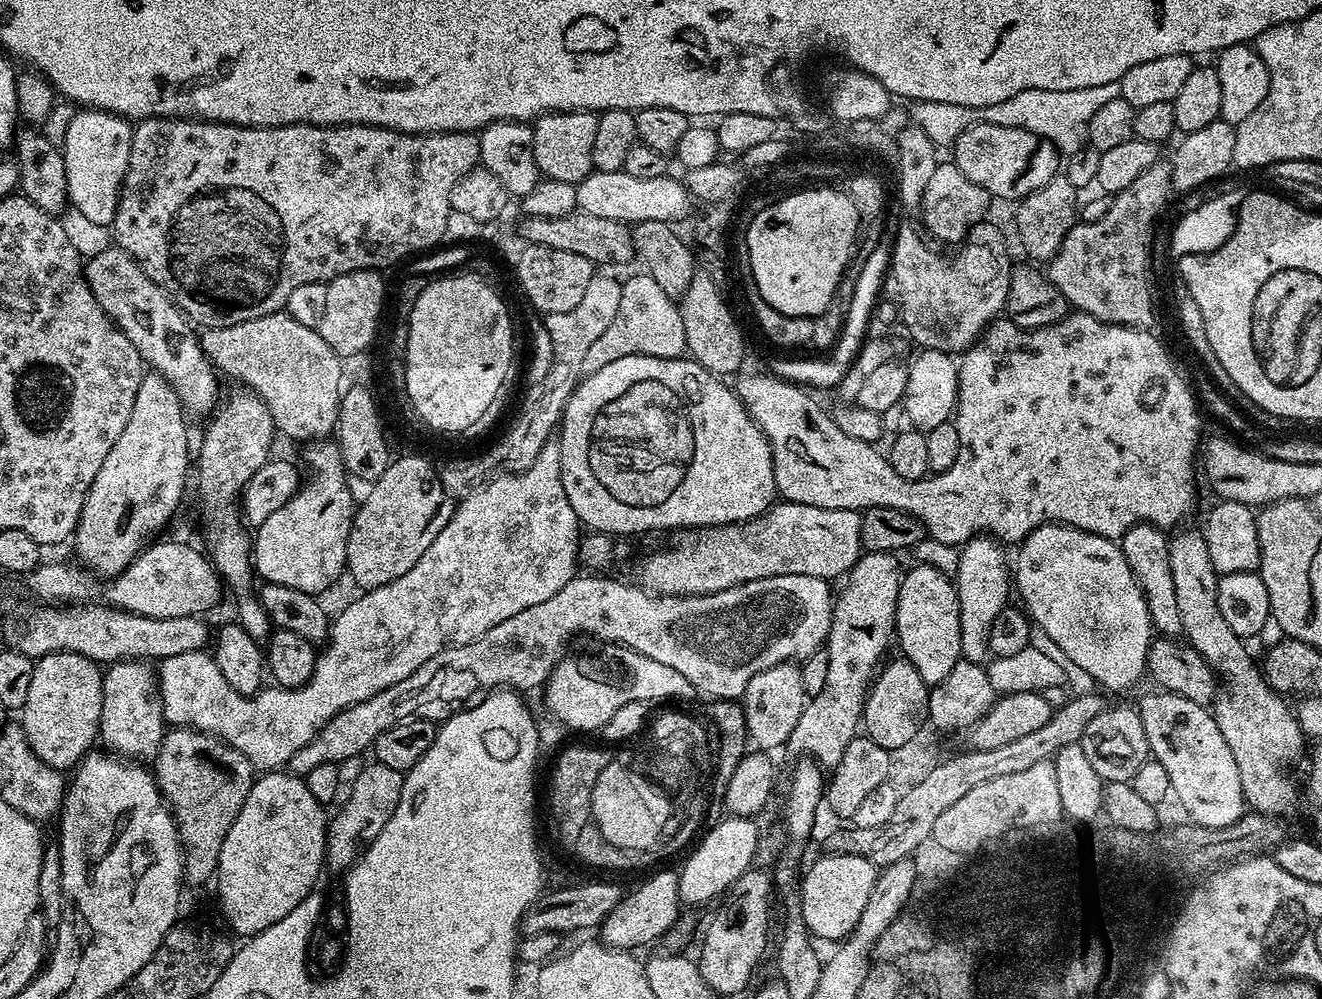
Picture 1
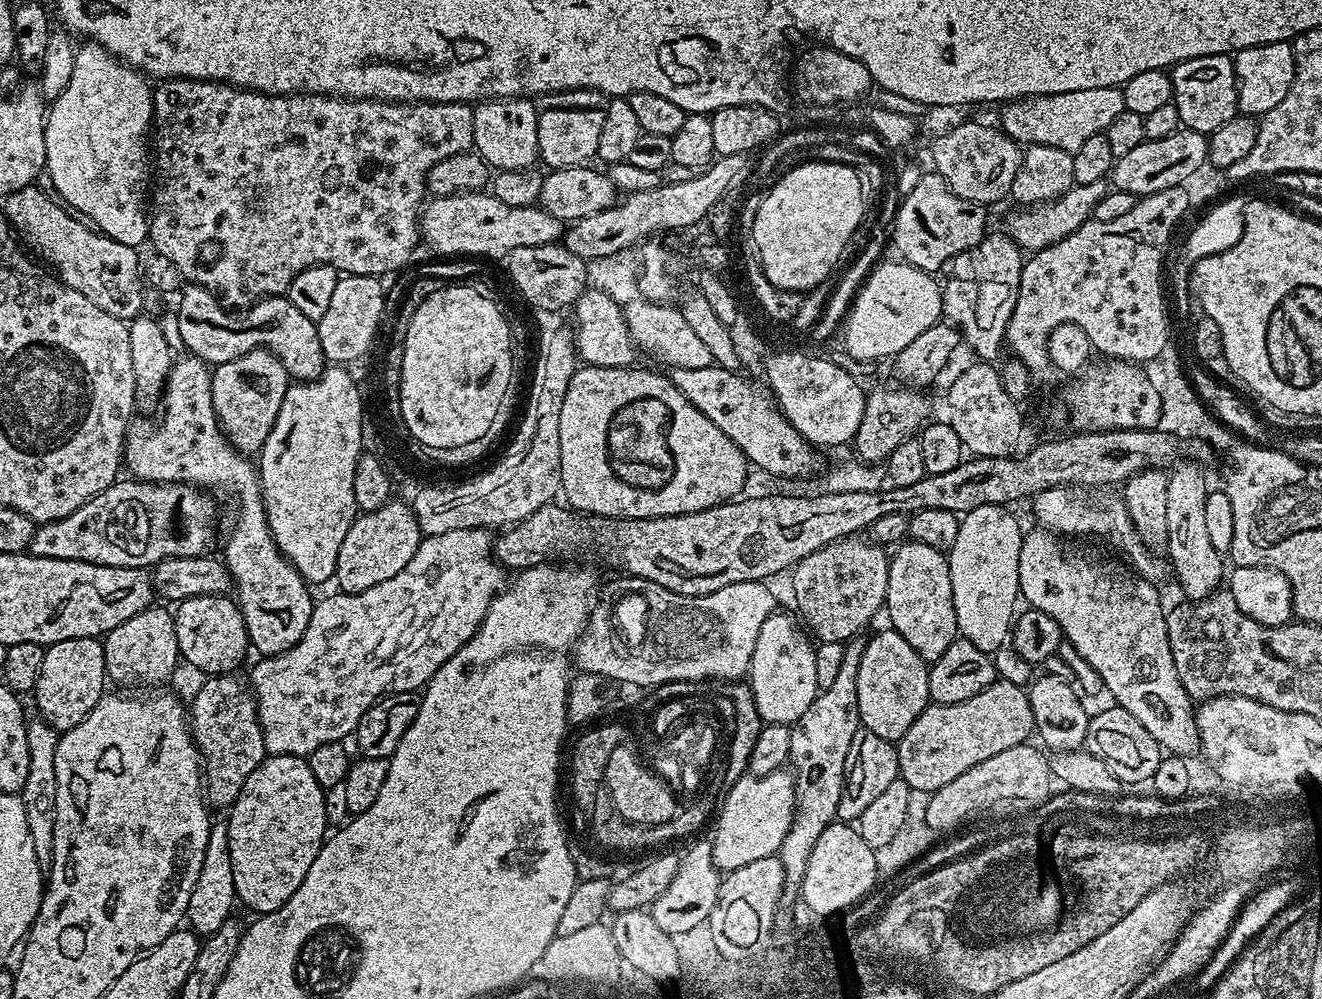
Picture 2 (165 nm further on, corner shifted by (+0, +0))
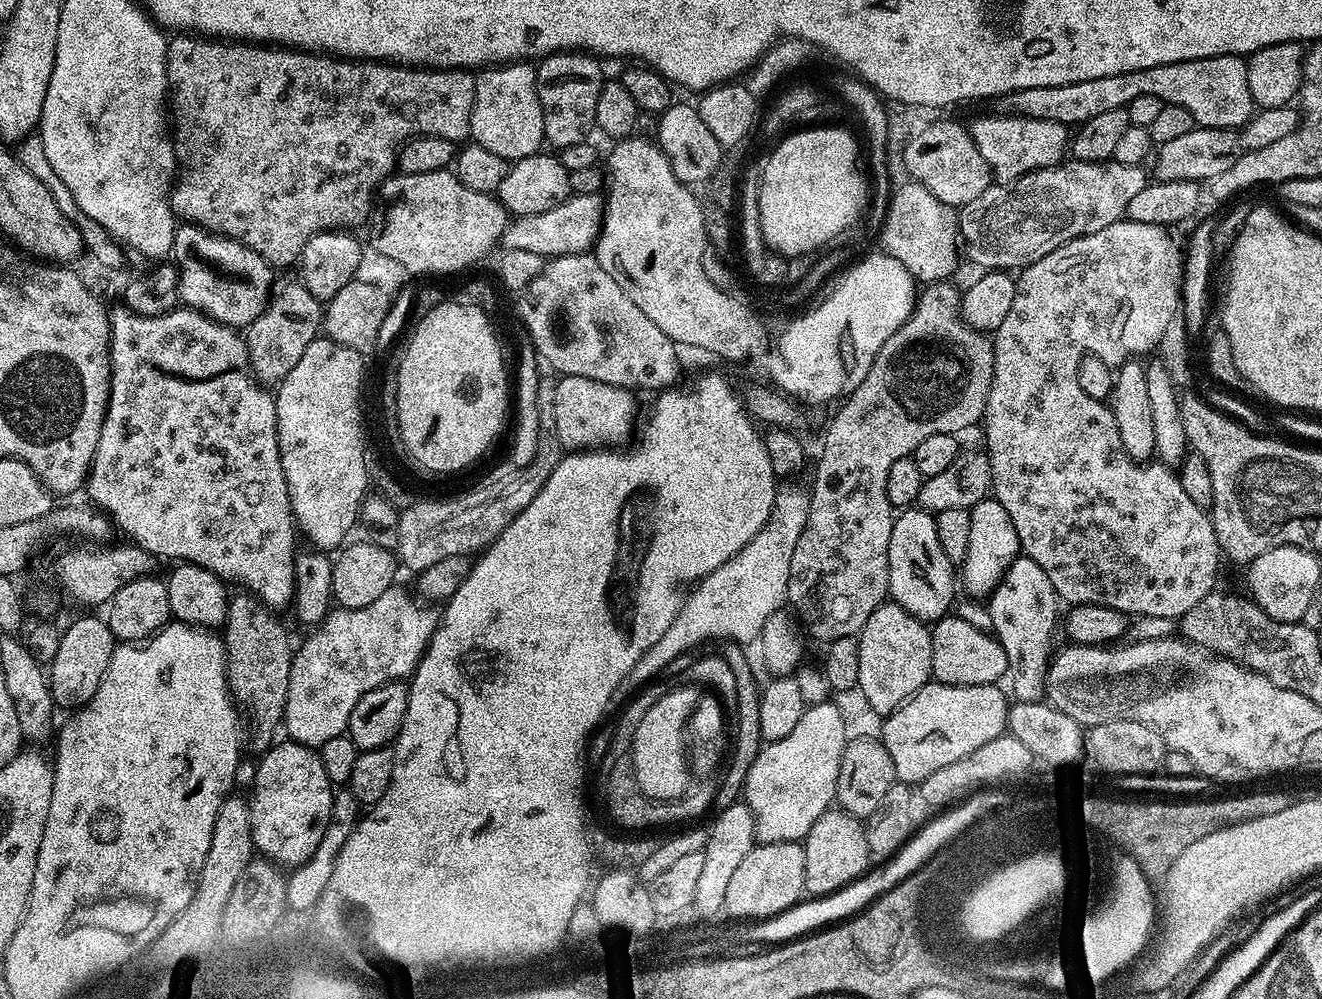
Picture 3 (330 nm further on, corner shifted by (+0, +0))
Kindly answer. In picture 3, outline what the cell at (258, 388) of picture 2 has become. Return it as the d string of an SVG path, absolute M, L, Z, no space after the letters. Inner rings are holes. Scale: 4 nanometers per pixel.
M298 280L277 281L262 315L245 329L248 364L252 374L264 386L277 385L302 358L302 350L314 339L323 321L321 301L314 298Z

